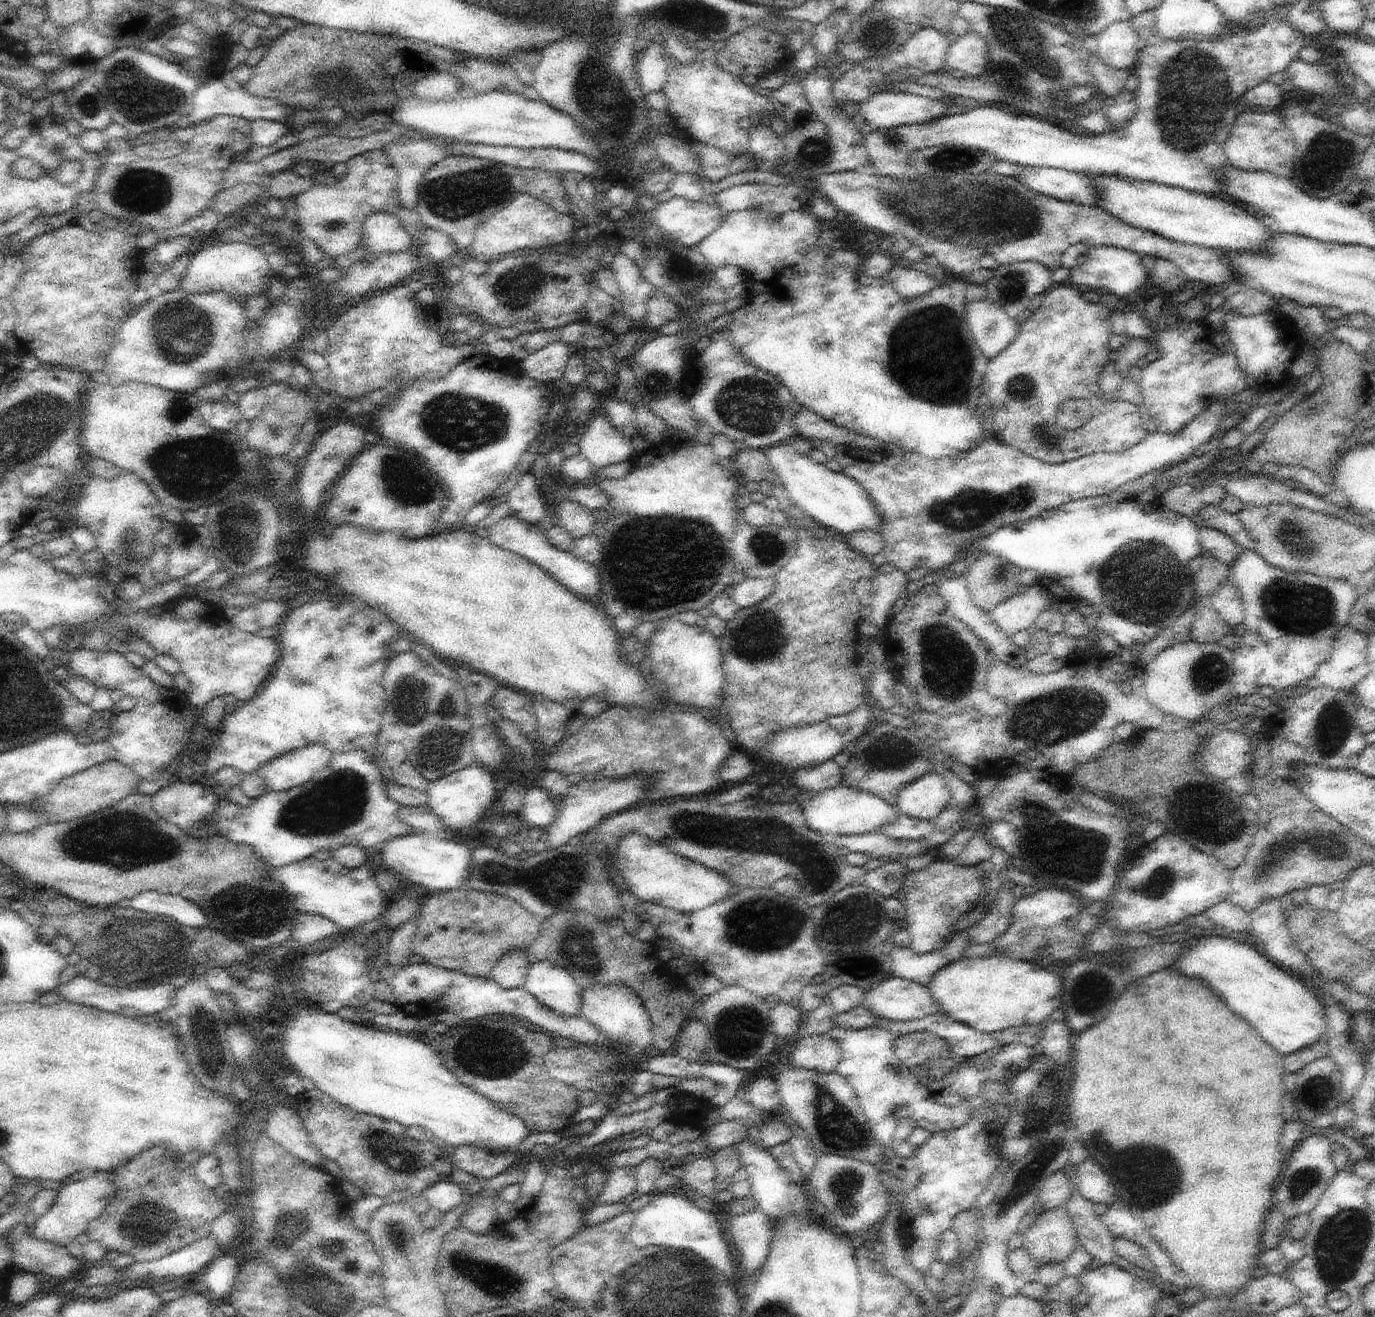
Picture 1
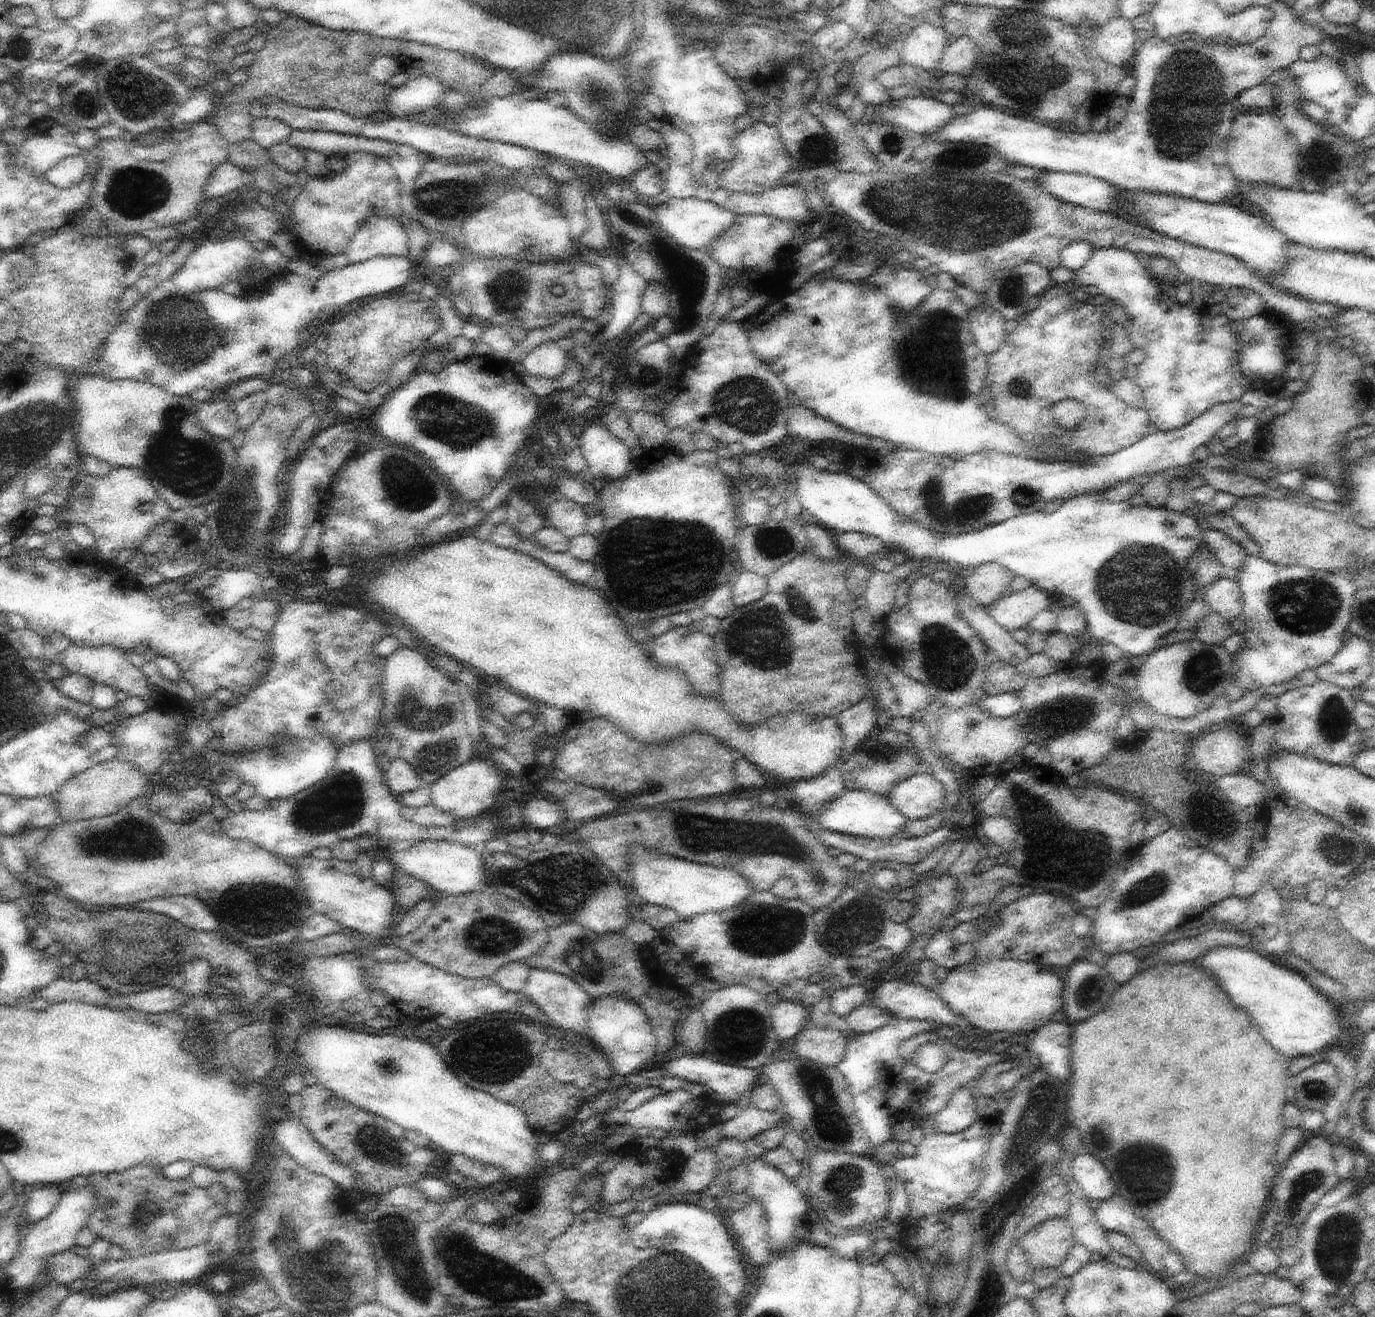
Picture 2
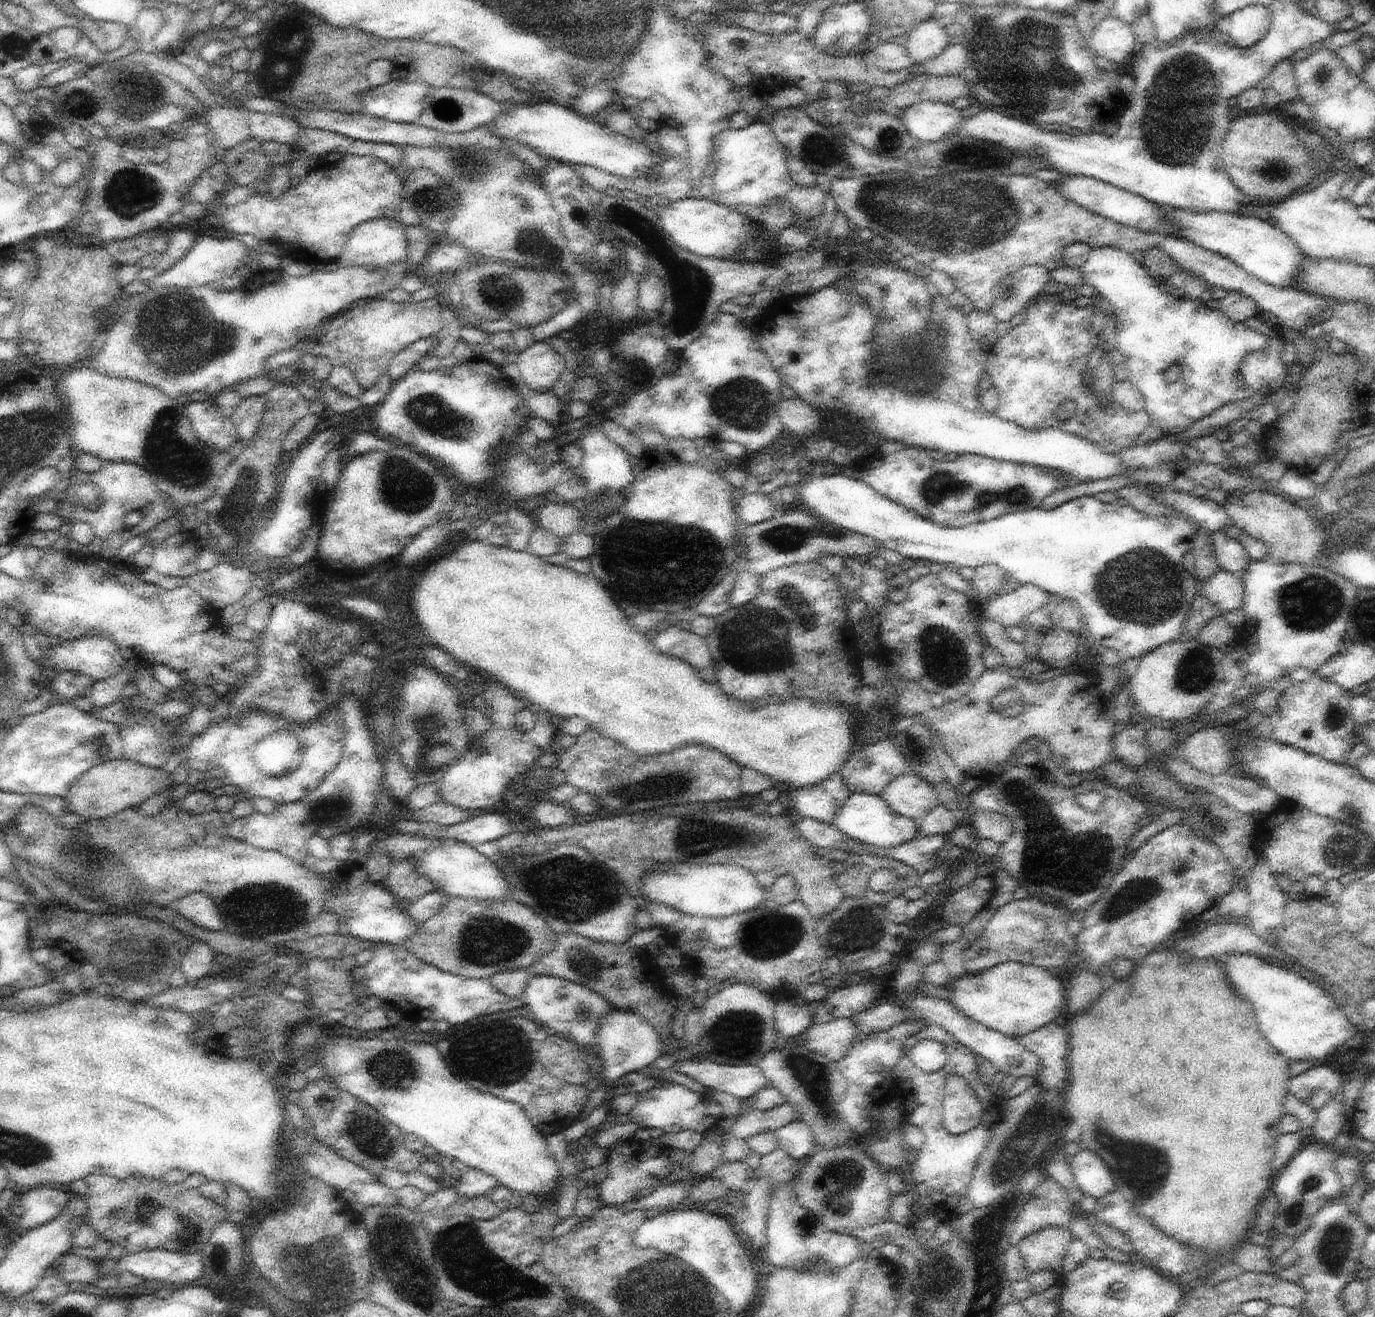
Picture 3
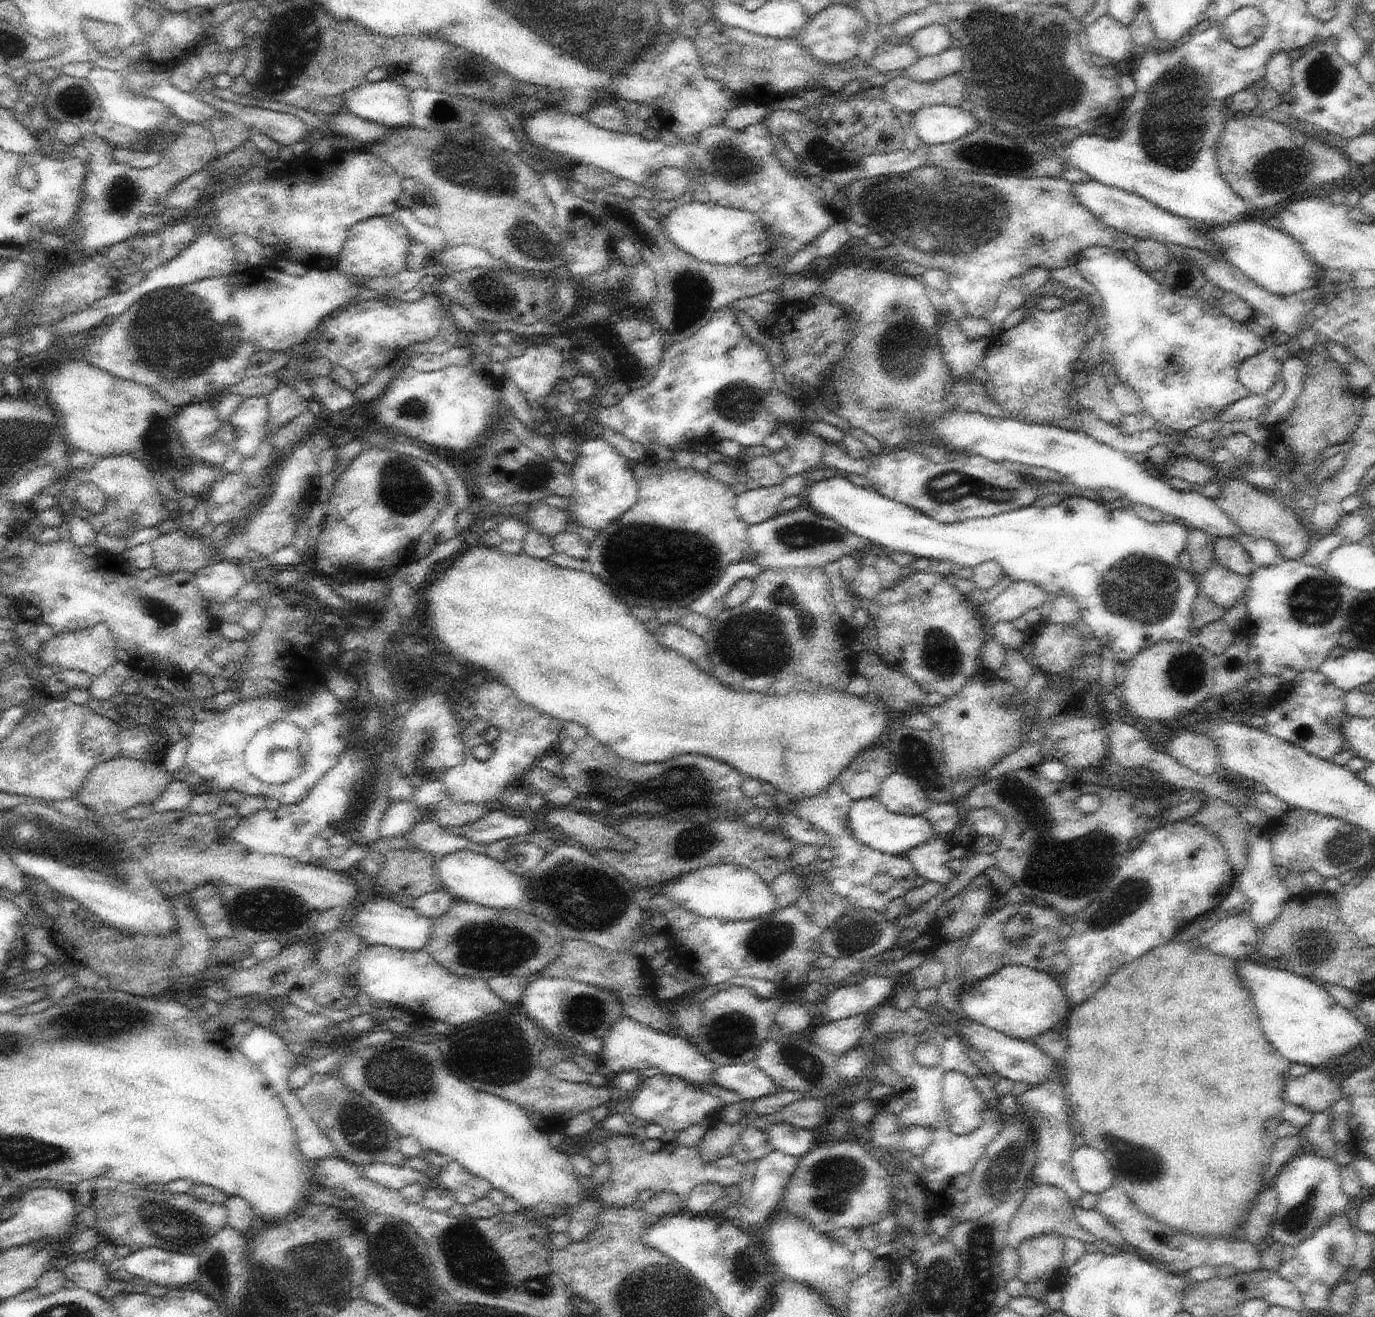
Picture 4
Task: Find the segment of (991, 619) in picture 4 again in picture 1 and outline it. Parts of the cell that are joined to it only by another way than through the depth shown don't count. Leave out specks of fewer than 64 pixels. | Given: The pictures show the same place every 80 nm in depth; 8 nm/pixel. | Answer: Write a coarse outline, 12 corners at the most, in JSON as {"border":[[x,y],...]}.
{"border":[[1037,582],[990,614],[1011,638],[1032,631],[1050,596]]}

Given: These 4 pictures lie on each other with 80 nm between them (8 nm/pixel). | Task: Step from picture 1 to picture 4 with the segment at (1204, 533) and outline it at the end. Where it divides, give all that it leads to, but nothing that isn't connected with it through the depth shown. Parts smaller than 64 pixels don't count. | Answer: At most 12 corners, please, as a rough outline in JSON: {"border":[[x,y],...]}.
{"border":[[1216,538],[1217,563],[1249,578],[1256,569],[1234,538]]}

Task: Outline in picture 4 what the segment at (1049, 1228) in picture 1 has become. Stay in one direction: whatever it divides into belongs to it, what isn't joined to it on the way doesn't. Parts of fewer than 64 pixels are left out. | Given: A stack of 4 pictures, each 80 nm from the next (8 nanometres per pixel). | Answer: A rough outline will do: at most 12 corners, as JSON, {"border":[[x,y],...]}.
{"border":[[1060,1234],[1026,1240],[1017,1249],[1018,1278],[1053,1281],[1064,1262]]}

